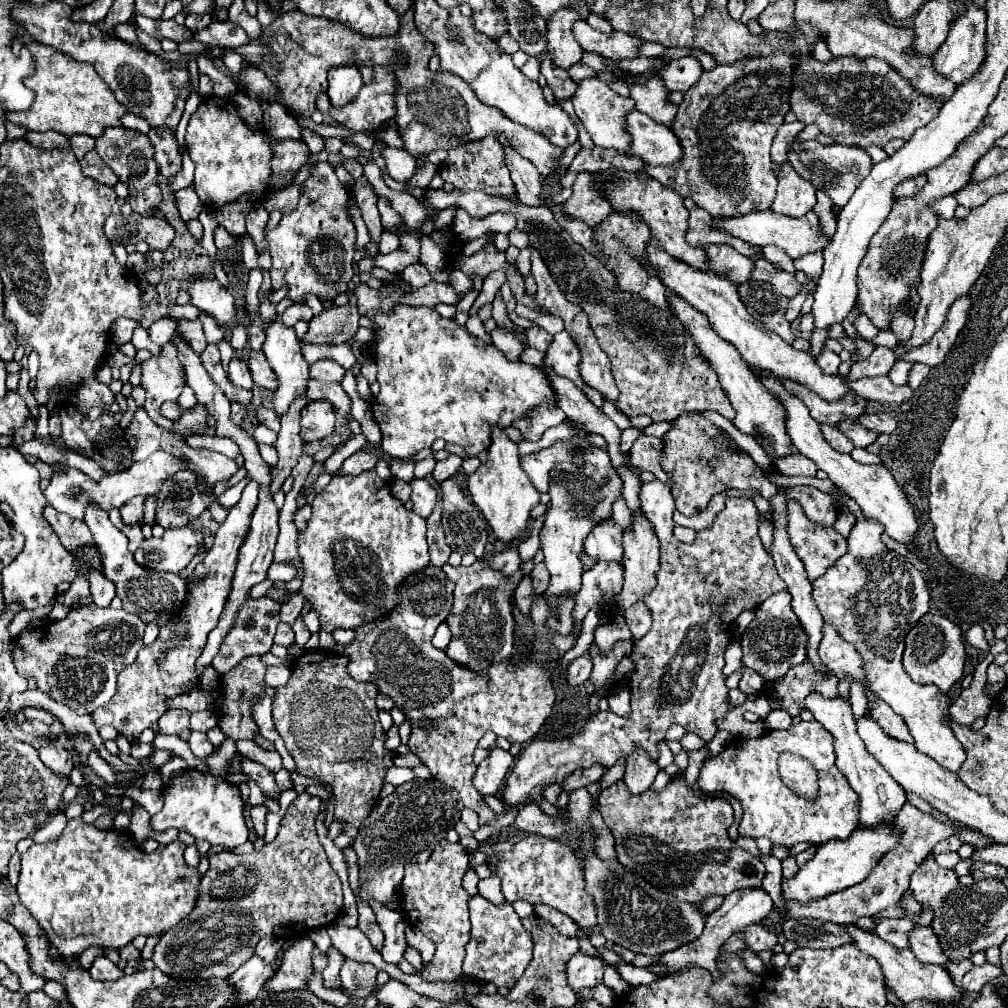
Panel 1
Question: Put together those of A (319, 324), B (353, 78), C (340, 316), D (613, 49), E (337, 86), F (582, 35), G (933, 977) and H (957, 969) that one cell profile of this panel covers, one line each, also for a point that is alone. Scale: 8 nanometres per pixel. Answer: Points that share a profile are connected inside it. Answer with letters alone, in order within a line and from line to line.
A C
B E
D F
G
H

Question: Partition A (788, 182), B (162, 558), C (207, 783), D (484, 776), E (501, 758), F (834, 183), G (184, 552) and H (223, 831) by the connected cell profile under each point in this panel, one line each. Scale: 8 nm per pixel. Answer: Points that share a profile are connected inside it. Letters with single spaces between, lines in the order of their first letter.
A
B G
C H
D E
F

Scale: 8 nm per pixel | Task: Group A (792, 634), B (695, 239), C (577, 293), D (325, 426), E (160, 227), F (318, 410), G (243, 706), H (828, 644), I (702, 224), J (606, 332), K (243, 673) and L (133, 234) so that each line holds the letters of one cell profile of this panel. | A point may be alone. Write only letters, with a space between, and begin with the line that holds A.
A
B I
C J
D F
E L
G K
H

